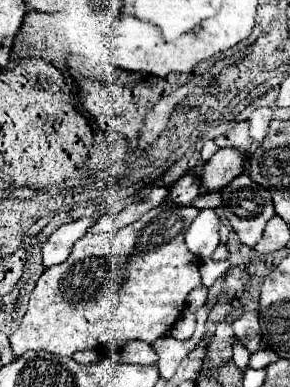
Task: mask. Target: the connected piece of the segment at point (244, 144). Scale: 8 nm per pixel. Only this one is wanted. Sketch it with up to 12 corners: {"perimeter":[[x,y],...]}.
{"perimeter":[[237,122],[215,138],[219,148],[249,152],[249,122]]}

